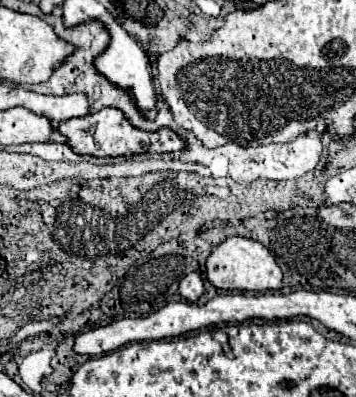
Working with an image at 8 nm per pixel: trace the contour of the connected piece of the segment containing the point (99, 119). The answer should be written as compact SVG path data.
M102 108L96 114L58 122L56 132L60 132L66 138L66 144L72 148L72 152L90 154L96 158L134 156L134 154L146 154L146 152L148 154L152 154L152 152L178 152L184 146L184 142L170 128L160 128L156 132L134 130L134 126L130 126L130 122L126 122L126 118L122 118L122 112L114 110L114 108Z

